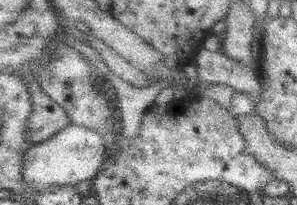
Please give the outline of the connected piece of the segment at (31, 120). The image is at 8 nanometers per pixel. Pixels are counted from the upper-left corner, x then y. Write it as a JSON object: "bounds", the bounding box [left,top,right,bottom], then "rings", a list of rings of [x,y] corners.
{"bounds":[28,86,71,143],"rings":[[[40,86],[33,90],[32,111],[28,118],[28,136],[43,143],[71,124],[68,112]]]}

